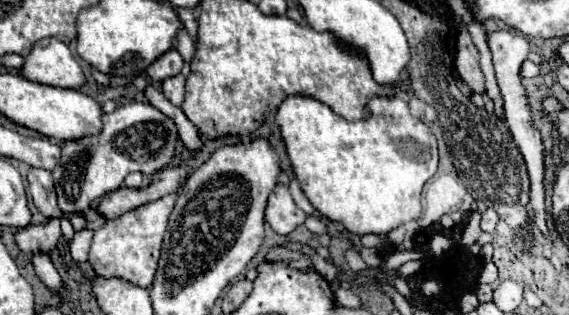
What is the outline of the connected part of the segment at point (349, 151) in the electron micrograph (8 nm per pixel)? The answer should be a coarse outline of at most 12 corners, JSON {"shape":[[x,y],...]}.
{"shape":[[286,97],[276,125],[308,201],[350,233],[422,213],[432,131],[396,97],[346,121]]}

